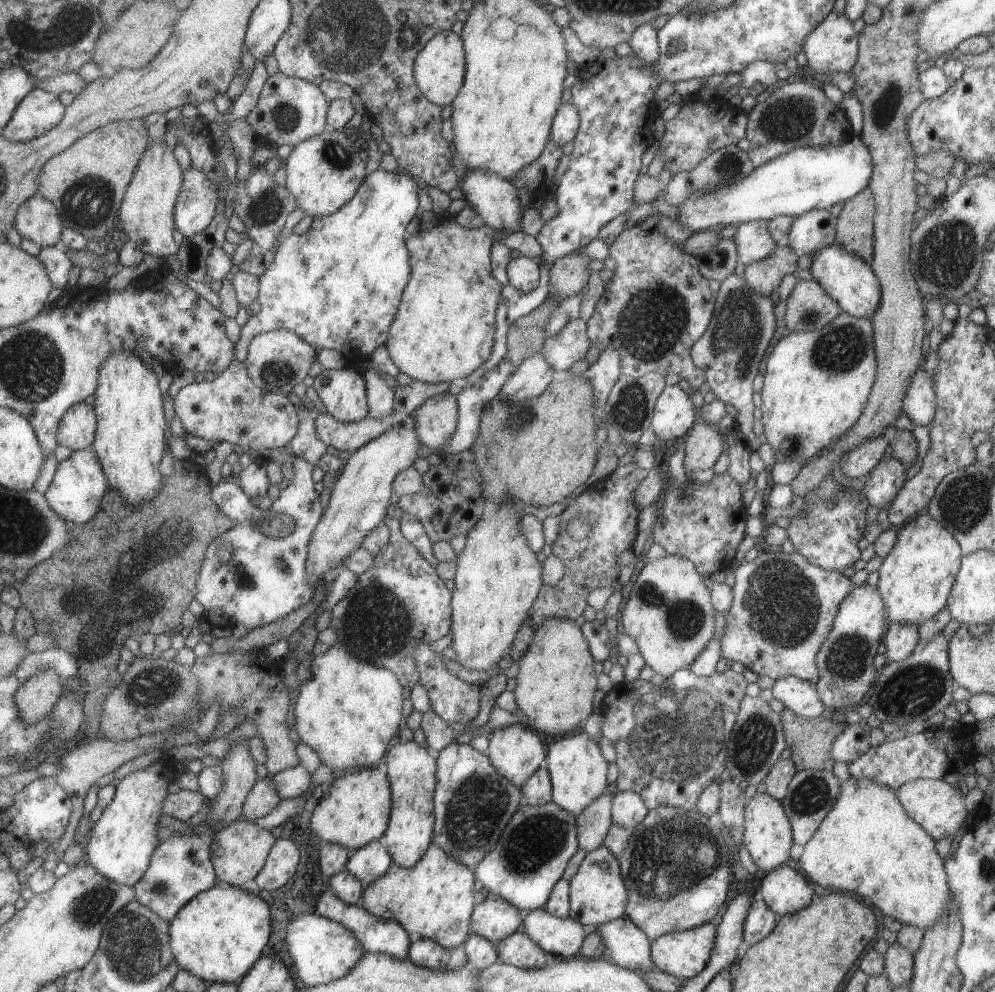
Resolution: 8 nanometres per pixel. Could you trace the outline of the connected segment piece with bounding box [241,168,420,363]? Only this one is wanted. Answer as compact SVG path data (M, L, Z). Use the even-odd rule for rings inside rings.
M379 168L366 175L364 182L356 191L354 198L351 198L335 213L323 217L314 217L310 228L302 235L297 235L293 232L287 234L281 245L275 250L274 260L268 267L268 270L265 270L264 274L259 276L260 286L257 301L260 303L261 311L256 315L249 314L246 326L244 325L241 328L242 334L246 334L248 338L252 338L256 334L286 329L295 332L302 340L310 343L310 346L315 348L316 352L321 348L332 348L332 350L341 352L345 360L350 363L367 358L378 346L385 344L392 322L394 322L394 317L398 312L404 289L411 275L410 255L404 236L406 236L406 226L416 216L416 210L418 210L419 189L418 184L406 172L399 174L398 172L386 172L384 169Z

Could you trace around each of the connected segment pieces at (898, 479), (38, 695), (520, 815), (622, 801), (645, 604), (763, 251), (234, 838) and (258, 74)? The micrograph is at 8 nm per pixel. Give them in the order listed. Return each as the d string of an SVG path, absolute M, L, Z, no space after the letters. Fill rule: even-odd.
M892 455L881 461L864 478L863 492L868 502L879 510L898 494L906 482L907 466Z
M44 669L20 683L15 694L21 717L32 724L52 714L63 692L63 681L52 669Z
M553 800L542 806L526 805L516 811L506 828L502 831L494 850L489 852L476 868L478 885L488 895L496 895L525 913L546 907L557 917L567 917L570 910L569 882L563 877L569 858L578 850L577 817L569 810L564 810Z
M615 791L611 808L612 820L618 826L633 829L640 824L649 808L644 799L634 791Z
M667 554L662 558L648 561L634 580L626 608L622 612L622 632L629 634L638 645L645 664L665 678L671 677L678 669L689 668L713 635L715 608L712 606L711 590L704 585L704 577L687 558Z
M748 221L736 226L733 237L737 244L739 262L745 266L770 256L776 250L777 242L771 237L769 221Z
M238 818L224 825L213 835L211 844L211 861L217 879L233 887L242 886L247 880L252 880L264 868L276 839L271 830L248 819Z
M263 61L255 62L255 69L249 76L249 81L244 87L244 90L237 96L232 106L232 113L230 114L229 121L235 119L246 119L248 113L256 106L259 101L260 93L262 92L264 83L268 78L266 68Z

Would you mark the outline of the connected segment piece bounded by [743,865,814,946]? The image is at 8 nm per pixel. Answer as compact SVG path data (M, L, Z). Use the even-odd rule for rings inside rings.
M784 865L762 874L762 882L759 882L759 889L755 890L753 903L744 923L743 940L749 946L764 940L774 930L779 917L810 906L812 898L814 890L810 882L792 867Z

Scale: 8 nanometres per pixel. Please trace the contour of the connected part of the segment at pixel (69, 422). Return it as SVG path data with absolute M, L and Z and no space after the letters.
M84 402L73 404L62 415L57 439L59 444L73 451L92 447L97 429L97 416L92 405Z

